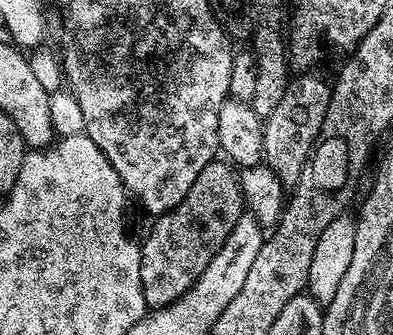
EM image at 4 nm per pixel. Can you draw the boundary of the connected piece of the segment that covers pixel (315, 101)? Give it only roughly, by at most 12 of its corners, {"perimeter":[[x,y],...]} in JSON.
{"perimeter":[[291,79],[265,119],[262,151],[283,187],[297,184],[323,126],[327,84]]}

